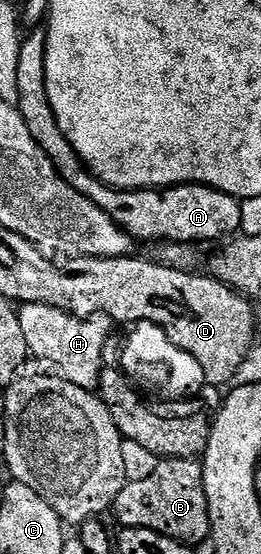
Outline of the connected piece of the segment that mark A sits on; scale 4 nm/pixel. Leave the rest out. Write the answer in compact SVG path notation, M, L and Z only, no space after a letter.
M41 28L32 29L22 37L19 48L19 100L16 108L23 116L23 124L27 124L35 144L47 152L59 176L63 176L63 180L67 180L75 192L83 192L83 196L99 204L99 208L103 208L103 212L115 220L118 228L126 230L138 243L190 244L217 242L220 238L232 239L241 229L243 212L241 202L227 192L219 192L194 182L189 186L163 186L159 190L120 190L100 182L90 172L75 148L71 148L71 140L63 136L63 128L59 128L59 120L55 120L55 112L47 96L48 39L48 33Z

